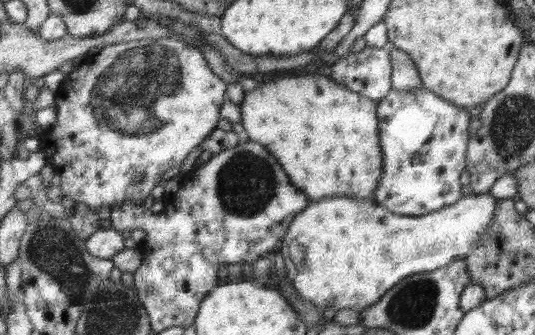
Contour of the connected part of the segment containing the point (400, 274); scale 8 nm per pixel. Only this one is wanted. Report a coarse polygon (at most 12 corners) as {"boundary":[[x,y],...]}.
{"boundary":[[327,197],[279,251],[303,300],[361,313],[469,255],[498,200],[421,216]]}

